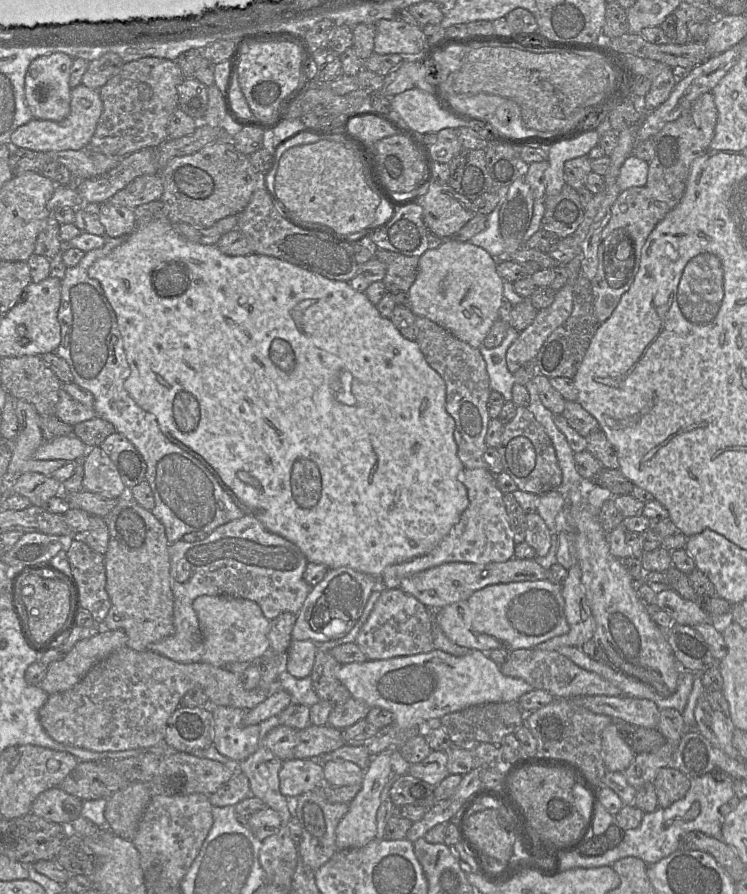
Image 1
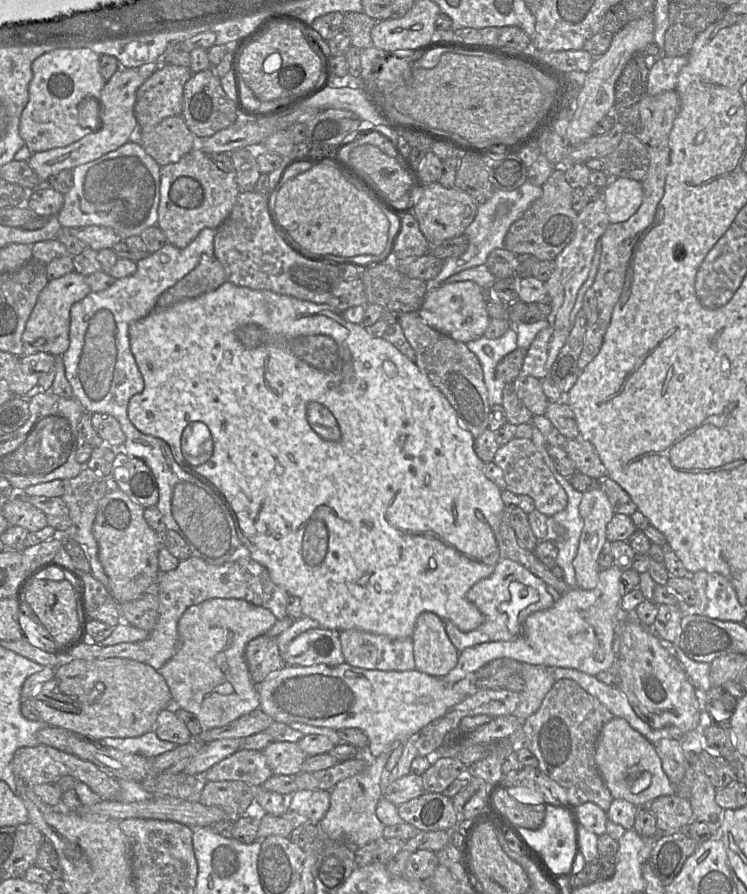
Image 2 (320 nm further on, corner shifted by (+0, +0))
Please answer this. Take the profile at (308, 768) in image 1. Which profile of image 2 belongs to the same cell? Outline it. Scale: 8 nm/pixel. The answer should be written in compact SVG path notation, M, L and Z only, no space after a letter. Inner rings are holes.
M296 790L288 798L288 808L308 818L309 823L318 825L330 806L327 790Z

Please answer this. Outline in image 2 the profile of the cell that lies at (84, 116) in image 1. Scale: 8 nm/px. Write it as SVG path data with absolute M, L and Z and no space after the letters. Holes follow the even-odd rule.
M119 68L113 76L106 81L101 91L99 102L99 119L101 127L80 140L60 148L33 153L28 160L29 166L38 176L41 184L46 184L49 177L65 169L73 170L75 167L94 161L101 156L114 151L135 139L138 132L138 123L134 115L136 92L145 82L137 69Z

